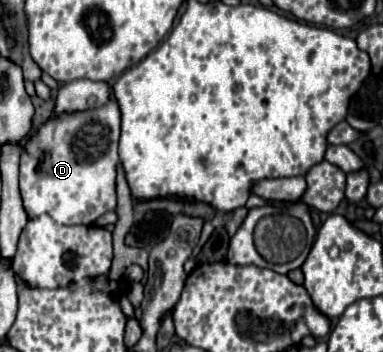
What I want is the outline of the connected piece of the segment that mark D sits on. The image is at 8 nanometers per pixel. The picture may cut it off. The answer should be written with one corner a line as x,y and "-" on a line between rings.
110,100
102,108
84,110
76,114
60,114
54,120
46,120
36,136
28,140
20,154
20,192
28,218
48,214
58,224
92,224
104,212
116,208
116,164
118,164
118,140
120,140
120,108
116,100

